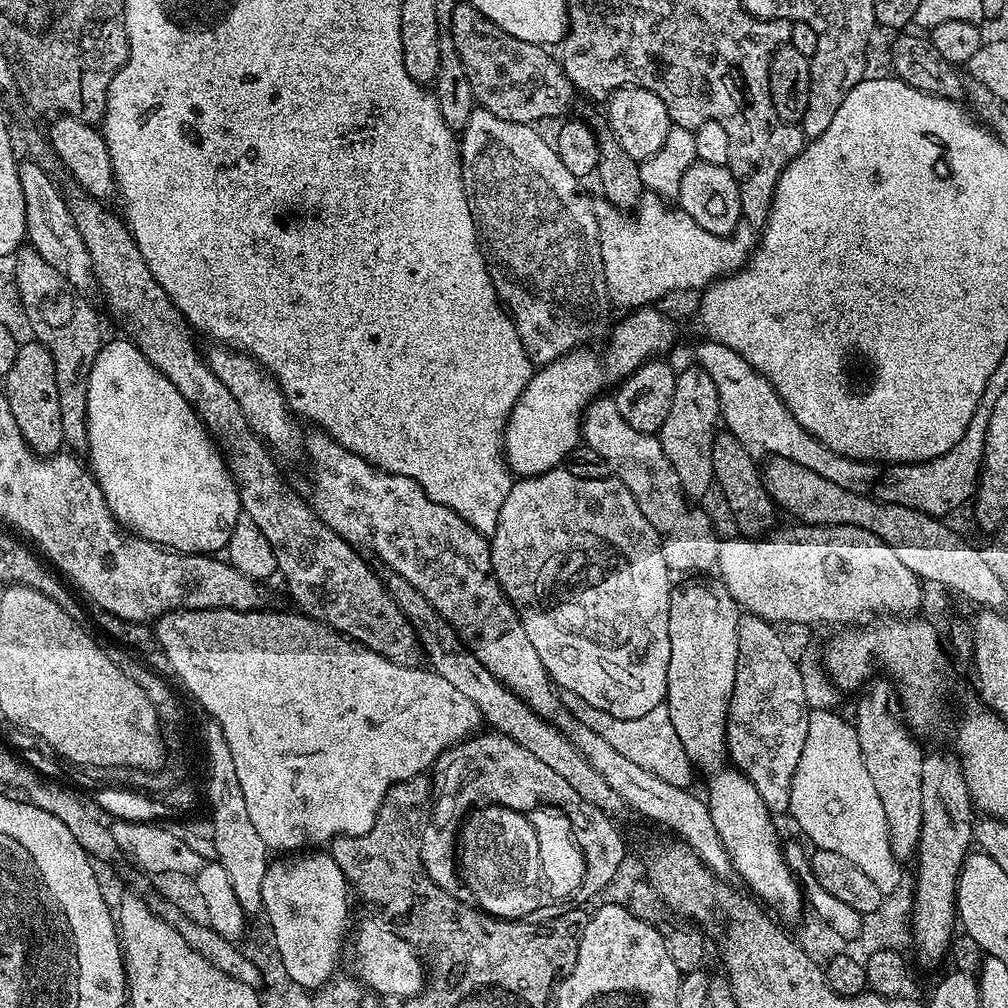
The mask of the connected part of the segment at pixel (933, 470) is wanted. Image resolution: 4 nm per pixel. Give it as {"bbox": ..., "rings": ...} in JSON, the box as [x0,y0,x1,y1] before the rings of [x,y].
{"bbox":[874,456,984,518],"rings":[[[976,456],[976,464],[972,460],[928,460],[924,464],[903,464],[887,467],[880,476],[874,489],[875,499],[882,504],[906,506],[937,518],[947,517],[967,499],[973,497],[984,456]]]}

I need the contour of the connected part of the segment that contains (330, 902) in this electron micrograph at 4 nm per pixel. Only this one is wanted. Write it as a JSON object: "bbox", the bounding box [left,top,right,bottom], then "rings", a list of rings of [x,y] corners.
{"bbox":[262,853,350,990],"rings":[[[329,853],[314,856],[286,856],[271,861],[266,877],[262,880],[262,898],[265,917],[268,916],[269,929],[276,938],[276,944],[288,978],[298,982],[307,990],[321,988],[335,975],[335,968],[340,956],[342,936],[348,918],[348,896],[350,890],[341,868]]]}

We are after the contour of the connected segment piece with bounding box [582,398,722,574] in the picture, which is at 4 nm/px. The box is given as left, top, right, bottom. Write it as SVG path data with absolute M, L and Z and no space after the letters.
M597 398L582 413L582 440L594 454L606 462L609 473L621 480L634 494L638 510L646 517L646 522L654 526L660 536L662 558L666 558L669 573L708 574L716 567L720 553L721 537L716 537L712 520L700 508L691 508L689 497L680 489L678 476L670 466L660 445L659 435L639 432L618 414L615 399Z

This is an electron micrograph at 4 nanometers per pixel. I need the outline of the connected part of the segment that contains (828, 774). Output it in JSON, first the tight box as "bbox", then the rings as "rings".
{"bbox":[788,711,902,894],"rings":[[[809,711],[806,746],[802,746],[802,758],[798,758],[798,770],[794,770],[788,812],[808,835],[807,843],[812,843],[813,849],[842,854],[842,858],[854,862],[862,874],[872,879],[880,892],[887,894],[902,879],[902,864],[890,850],[886,814],[866,771],[866,762],[862,762],[855,723],[843,720],[838,713]]]}

